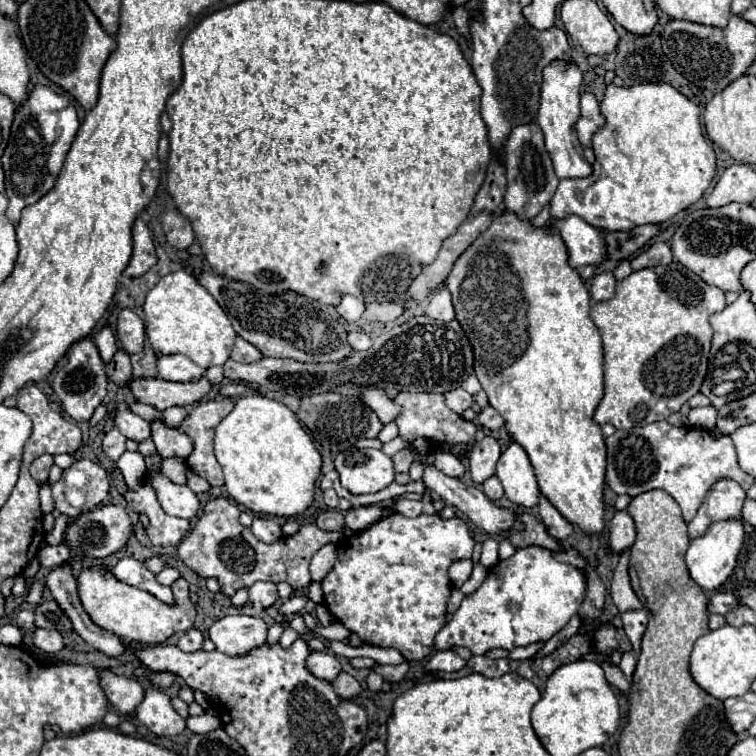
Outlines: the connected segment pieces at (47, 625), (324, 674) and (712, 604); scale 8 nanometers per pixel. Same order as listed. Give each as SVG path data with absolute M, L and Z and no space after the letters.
M47 601L37 605L35 609L35 627L41 629L55 629L61 635L67 635L73 631L73 625L69 621L69 617L65 615L65 611L57 605L57 601Z
M311 651L305 665L315 677L325 679L325 681L333 681L341 673L341 665L337 657L331 653L323 653L323 651Z
M713 593L709 597L709 611L711 613L729 613L731 611L731 597L737 597L733 593Z

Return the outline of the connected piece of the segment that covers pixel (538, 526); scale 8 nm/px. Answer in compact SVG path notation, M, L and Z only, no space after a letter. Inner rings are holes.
M525 513L525 515L519 515L519 519L523 521L525 529L523 531L511 531L511 537L509 541L515 545L515 547L525 547L525 545L539 545L539 547L545 547L549 551L557 551L557 549L563 549L561 543L557 543L555 539L551 539L543 527L543 523Z

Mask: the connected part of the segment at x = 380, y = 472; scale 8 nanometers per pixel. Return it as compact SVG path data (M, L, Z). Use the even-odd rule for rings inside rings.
M351 447L335 457L335 469L341 475L341 485L353 493L377 493L393 483L393 461L379 449Z

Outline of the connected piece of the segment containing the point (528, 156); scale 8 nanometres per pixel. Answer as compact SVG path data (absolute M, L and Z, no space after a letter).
M531 123L529 127L517 127L517 131L509 135L509 143L505 145L505 169L507 169L507 193L503 199L503 211L513 213L525 221L533 219L551 201L559 183L557 175L553 175L549 155L545 155L543 135L537 123Z

